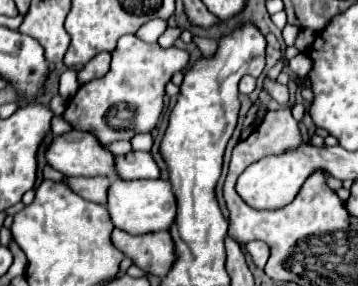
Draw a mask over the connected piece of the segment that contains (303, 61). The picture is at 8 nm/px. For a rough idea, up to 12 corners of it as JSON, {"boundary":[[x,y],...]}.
{"boundary":[[306,53],[288,61],[288,69],[298,77],[306,77],[312,61]]}

